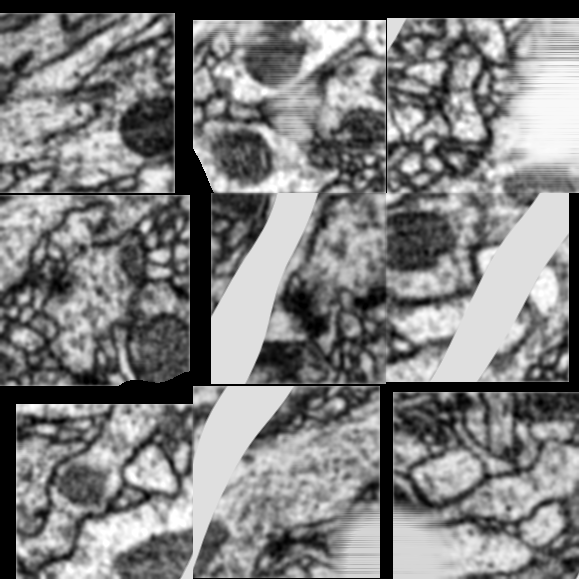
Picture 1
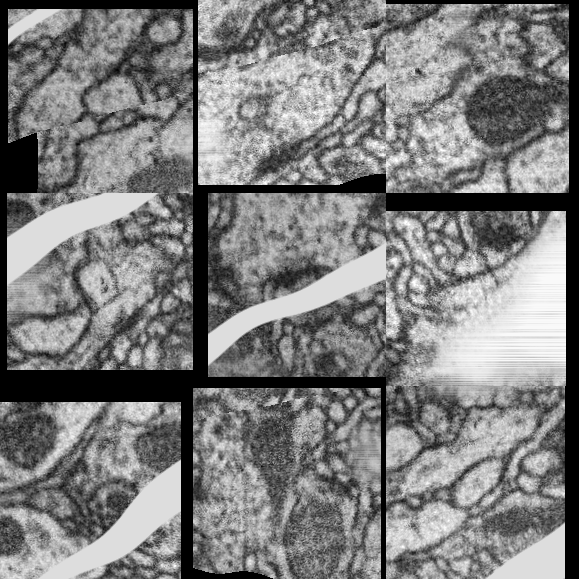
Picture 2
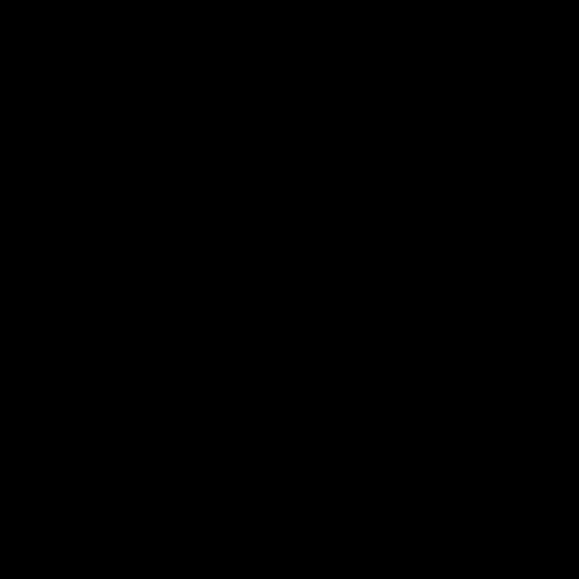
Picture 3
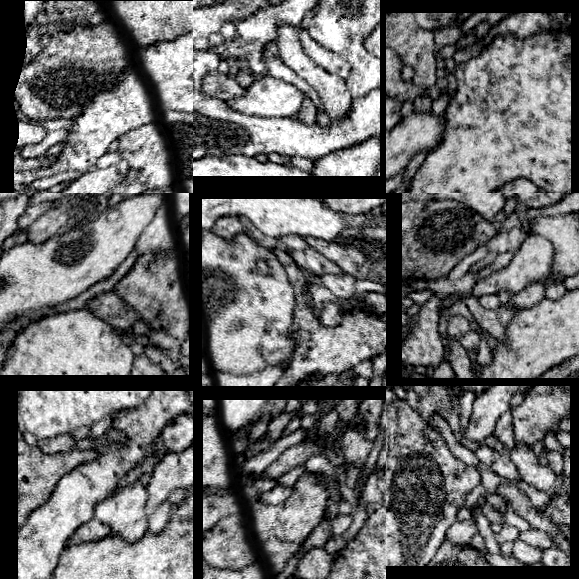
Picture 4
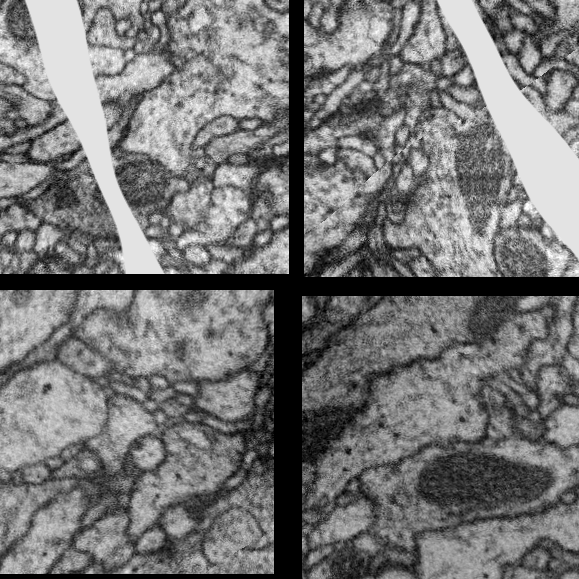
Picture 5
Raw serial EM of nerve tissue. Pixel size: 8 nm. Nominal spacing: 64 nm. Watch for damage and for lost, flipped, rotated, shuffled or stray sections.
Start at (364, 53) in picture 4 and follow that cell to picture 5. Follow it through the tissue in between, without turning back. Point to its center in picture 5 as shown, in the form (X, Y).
(25, 34)

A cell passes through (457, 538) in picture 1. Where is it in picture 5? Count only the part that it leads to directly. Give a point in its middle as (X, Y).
(459, 561)

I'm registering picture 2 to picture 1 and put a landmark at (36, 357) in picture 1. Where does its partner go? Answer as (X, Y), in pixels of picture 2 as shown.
(382, 162)

